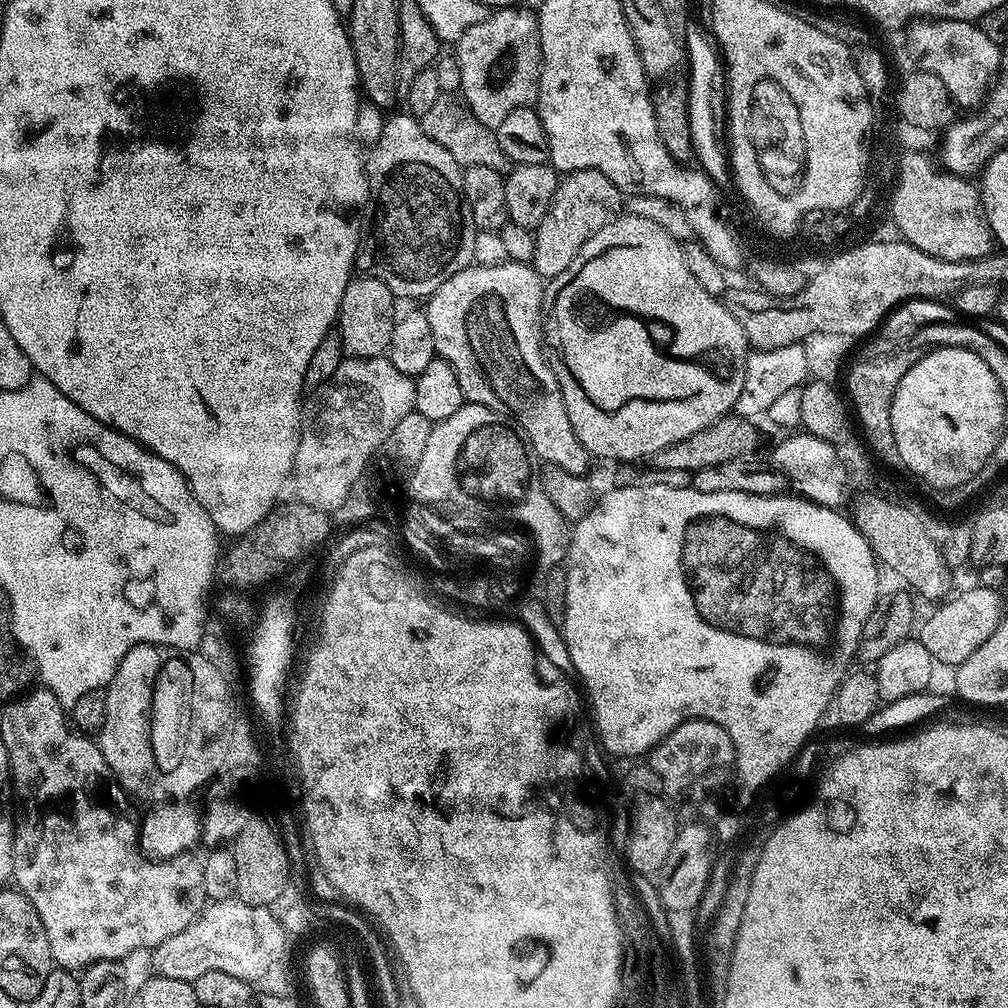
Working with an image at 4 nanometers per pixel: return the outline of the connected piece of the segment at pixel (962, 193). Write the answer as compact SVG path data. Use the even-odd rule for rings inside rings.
M910 151L900 159L900 173L904 180L896 191L896 221L904 228L905 242L934 258L950 262L977 260L980 256L989 255L994 241L977 185L967 184L963 175L955 182L948 176L939 176L930 160L927 152L920 156Z

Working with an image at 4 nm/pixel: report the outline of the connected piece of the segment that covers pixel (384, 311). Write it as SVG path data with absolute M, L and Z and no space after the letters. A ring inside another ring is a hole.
M367 274L359 276L349 280L346 294L340 295L338 335L340 347L349 357L365 360L384 356L387 353L390 346L390 334L394 334L394 326L398 319L398 311L396 312L398 300L376 276Z

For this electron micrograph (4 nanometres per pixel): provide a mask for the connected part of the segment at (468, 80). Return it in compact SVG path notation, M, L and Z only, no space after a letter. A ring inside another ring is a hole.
M497 8L478 26L455 41L454 55L462 70L460 92L468 109L487 128L495 129L514 110L537 103L540 95L540 21L528 8Z

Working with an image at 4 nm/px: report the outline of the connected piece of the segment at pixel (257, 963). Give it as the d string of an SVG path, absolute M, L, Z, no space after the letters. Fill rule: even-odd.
M235 898L217 900L209 903L200 917L182 930L182 934L174 934L174 938L166 938L166 942L156 945L155 971L166 978L193 981L210 970L222 970L225 974L254 982L280 957L284 949L283 930L279 915L271 907L254 906Z

